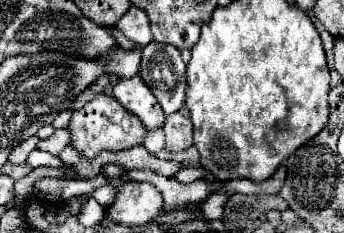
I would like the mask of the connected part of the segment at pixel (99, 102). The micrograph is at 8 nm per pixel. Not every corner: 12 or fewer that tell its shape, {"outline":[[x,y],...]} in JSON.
{"outline":[[108,94],[74,110],[70,146],[86,160],[142,144],[144,124]]}

